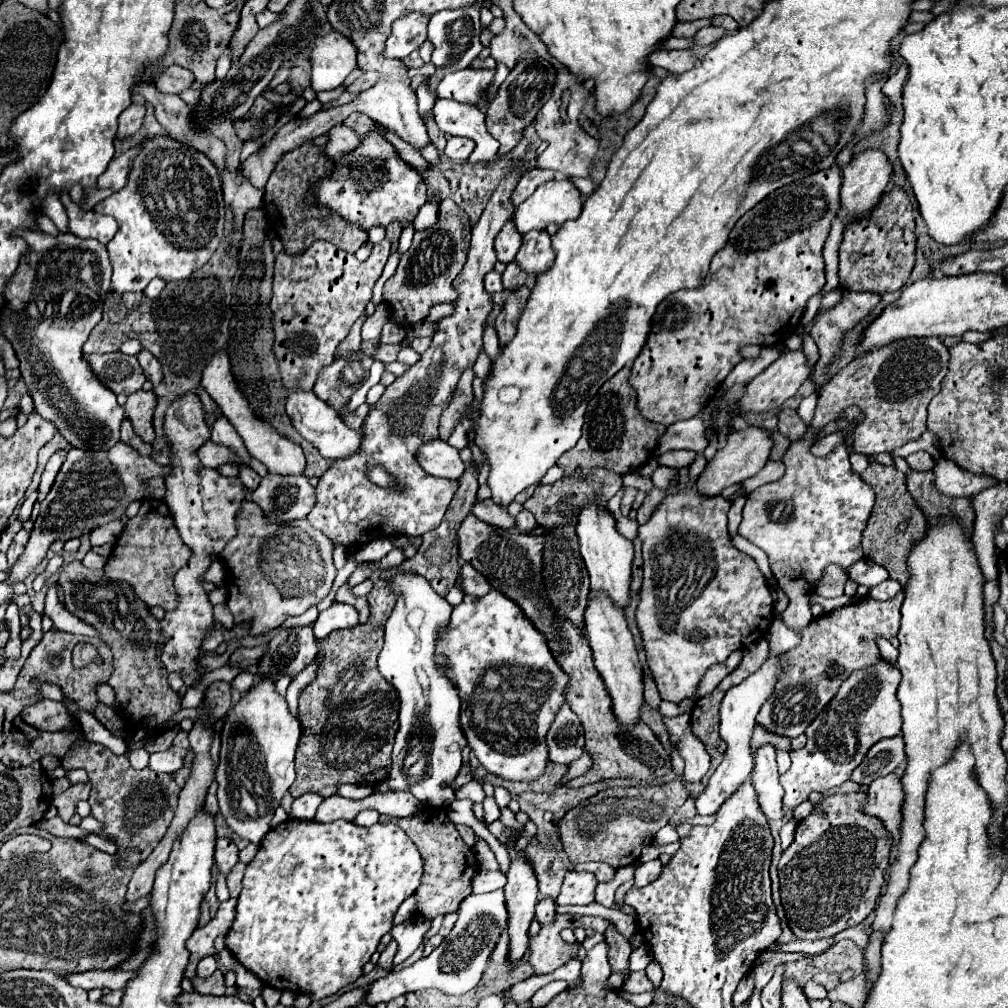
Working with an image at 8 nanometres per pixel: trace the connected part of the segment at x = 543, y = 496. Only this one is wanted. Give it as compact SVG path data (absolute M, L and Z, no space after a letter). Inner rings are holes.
M600 470L600 472L594 472L588 480L580 482L576 478L562 478L554 484L546 484L546 486L538 486L534 490L534 494L524 502L524 508L528 508L534 518L536 518L536 524L540 528L544 528L544 560L542 560L542 576L546 578L544 580L544 586L546 586L546 596L550 600L550 606L556 610L558 618L564 618L564 620L570 620L576 628L584 628L584 612L586 612L586 606L588 606L588 590L590 590L590 580L588 580L588 572L586 572L586 564L584 564L584 558L580 554L580 542L578 542L578 534L576 534L576 524L578 524L578 516L582 512L582 508L588 504L588 502L594 502L600 506L600 508L608 508L608 500L622 488L622 480L620 476L616 476L616 472L608 472L608 470Z

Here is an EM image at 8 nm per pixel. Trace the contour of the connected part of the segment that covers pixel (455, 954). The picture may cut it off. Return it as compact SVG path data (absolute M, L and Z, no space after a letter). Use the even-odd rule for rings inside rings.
M502 890L488 894L470 894L458 908L458 920L442 944L426 958L420 958L404 970L394 970L388 976L372 982L366 1002L376 1006L378 1002L390 1002L396 996L406 992L416 992L422 988L436 988L444 994L462 996L478 986L482 980L484 968L498 944L500 932L508 928L508 908Z

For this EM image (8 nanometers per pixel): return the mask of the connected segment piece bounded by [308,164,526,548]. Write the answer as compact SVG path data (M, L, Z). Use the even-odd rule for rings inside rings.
M518 164L510 176L506 176L506 180L502 184L498 184L496 192L492 194L490 202L486 204L480 220L474 224L472 228L472 242L470 242L470 250L468 250L468 260L462 268L462 272L456 276L456 280L452 282L458 298L456 298L456 308L452 316L446 316L438 322L438 330L432 336L432 344L430 348L420 356L420 360L410 366L402 376L398 376L390 386L386 386L386 392L382 394L382 398L370 406L370 412L360 428L362 434L362 444L360 450L348 458L340 458L336 460L322 476L320 482L316 486L316 504L308 514L308 522L312 528L320 530L322 534L326 534L334 544L342 544L344 548L352 548L352 546L366 546L368 542L372 542L374 538L392 538L392 536L416 536L416 534L426 534L430 530L434 530L444 514L446 508L450 506L456 488L458 488L458 480L448 480L448 478L436 478L430 476L422 470L422 466L416 460L416 452L422 444L432 442L432 440L440 440L438 436L438 426L440 426L440 416L444 412L444 408L448 408L448 404L452 402L452 394L456 390L456 384L462 376L464 370L472 368L478 354L482 352L482 336L484 336L484 328L486 328L486 320L492 312L492 294L488 294L484 290L484 276L488 272L494 270L496 264L496 254L494 254L494 238L500 232L500 228L512 218L512 204L510 204L510 194L512 188L516 186L518 178L522 176L522 172L526 170L526 164ZM374 466L384 466L384 470L396 480L396 490L390 488L382 488L376 486L366 472L372 470Z

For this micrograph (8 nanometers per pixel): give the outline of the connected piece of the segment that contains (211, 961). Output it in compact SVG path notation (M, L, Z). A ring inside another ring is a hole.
M206 956L200 960L197 967L200 967L200 977L207 978L216 971L217 962L214 956Z

